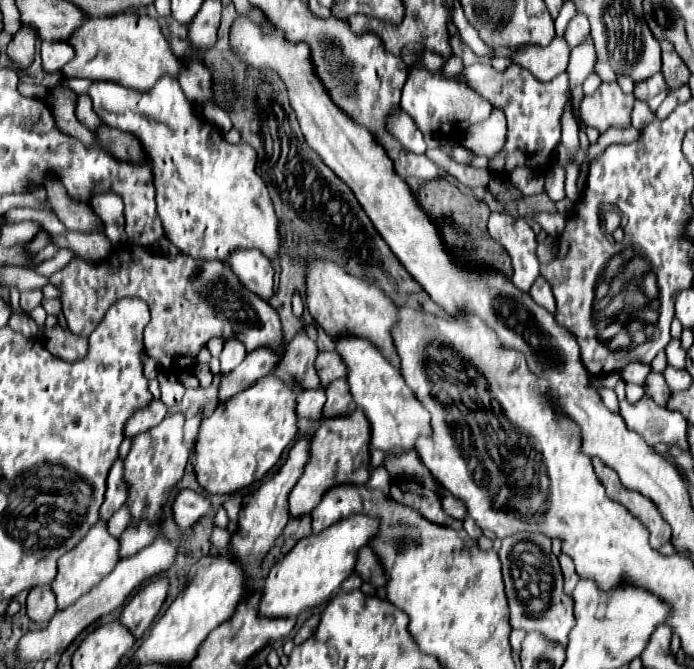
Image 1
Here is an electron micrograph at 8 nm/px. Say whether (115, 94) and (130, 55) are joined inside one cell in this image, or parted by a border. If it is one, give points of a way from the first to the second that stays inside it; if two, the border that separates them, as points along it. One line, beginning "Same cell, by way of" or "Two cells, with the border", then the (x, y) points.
Two cells, with the border (93, 81), (115, 82), (130, 90), (147, 92), (165, 75)

